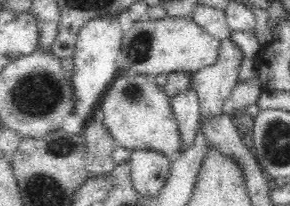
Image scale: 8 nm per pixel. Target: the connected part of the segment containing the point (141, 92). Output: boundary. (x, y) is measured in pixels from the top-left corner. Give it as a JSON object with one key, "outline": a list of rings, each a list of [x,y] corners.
{"outline":[[[120,71],[109,84],[99,105],[103,123],[117,146],[133,150],[154,150],[173,161],[173,154],[181,152],[181,135],[173,114],[170,96],[157,83],[156,77],[136,74],[123,77]]]}

